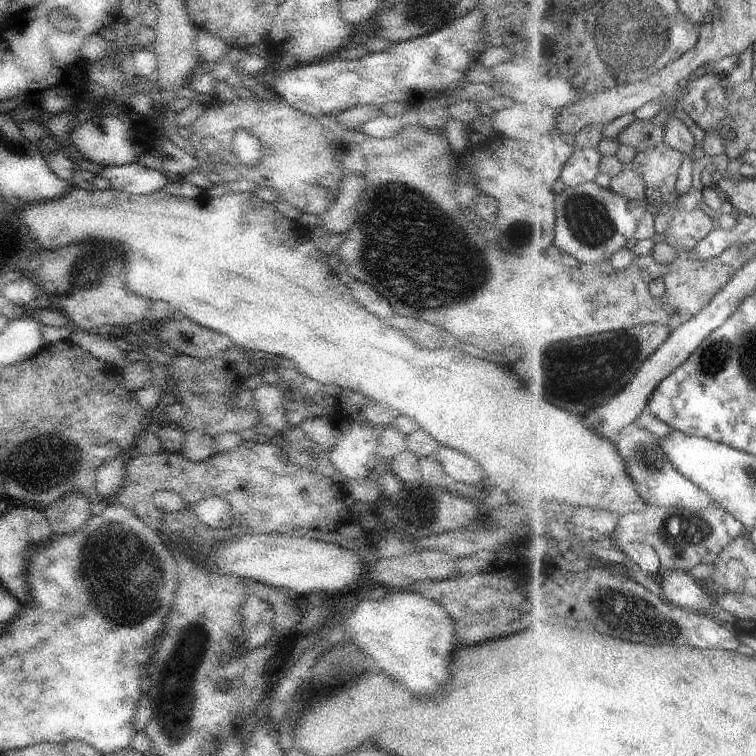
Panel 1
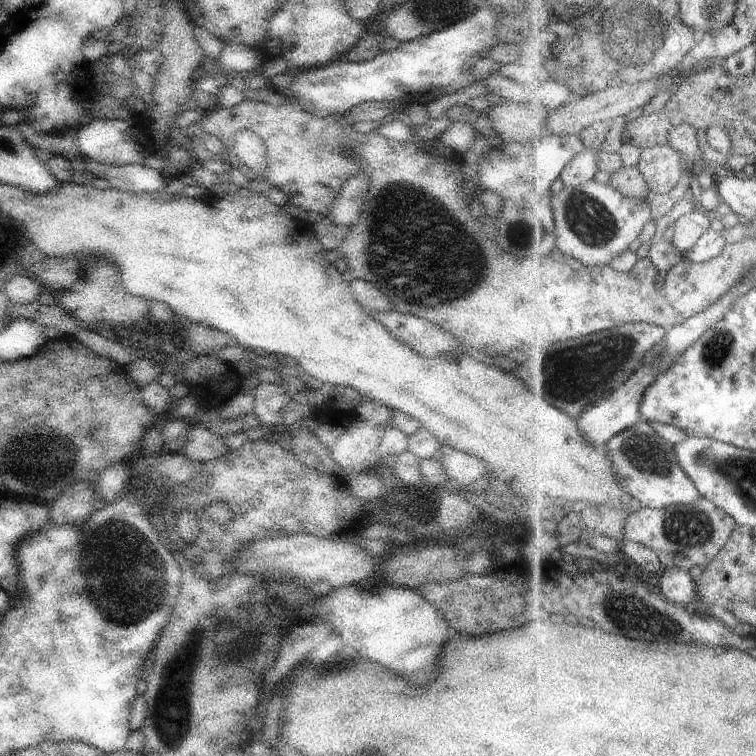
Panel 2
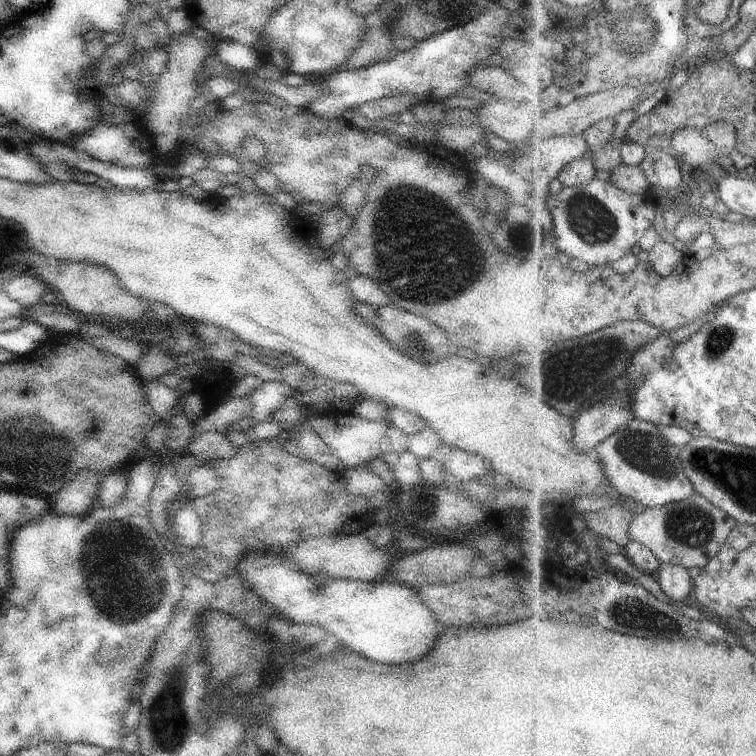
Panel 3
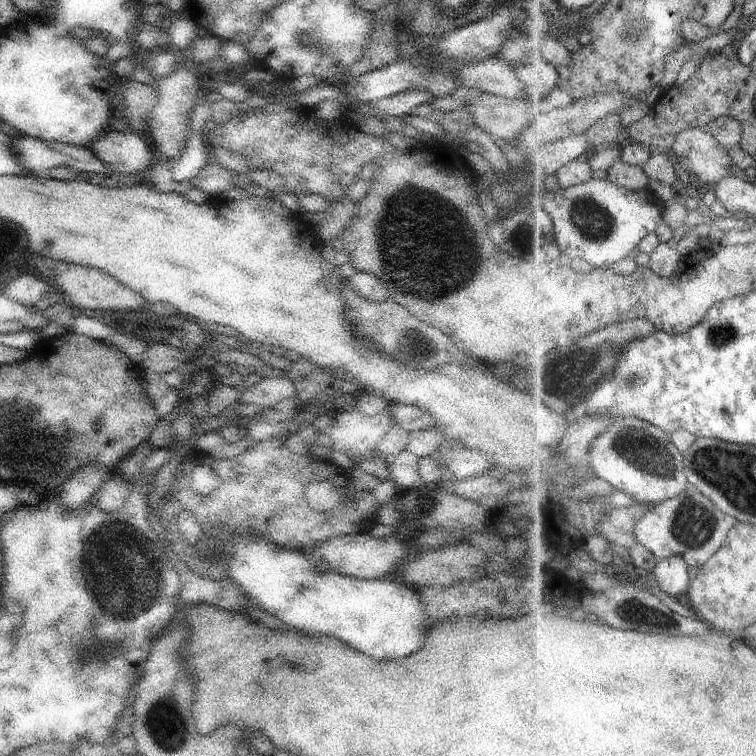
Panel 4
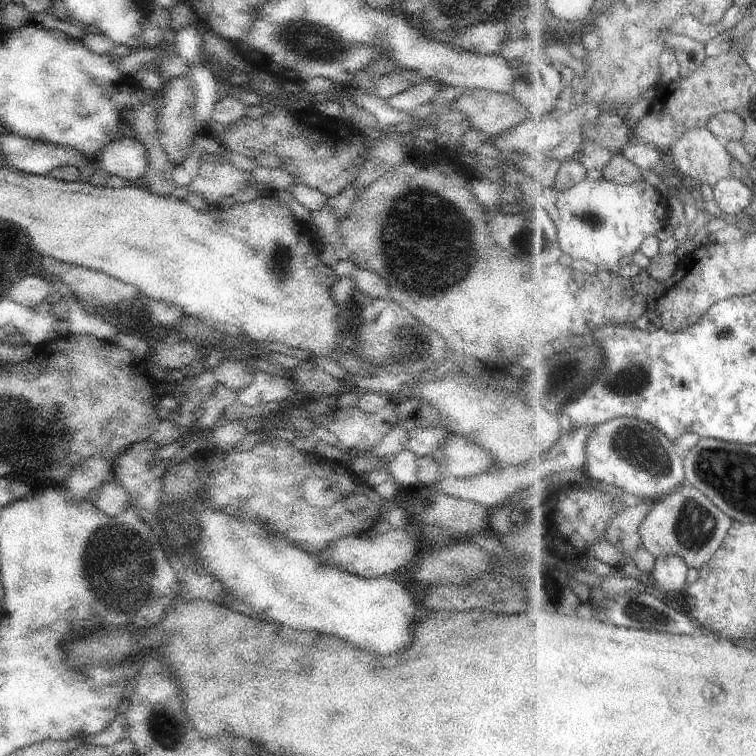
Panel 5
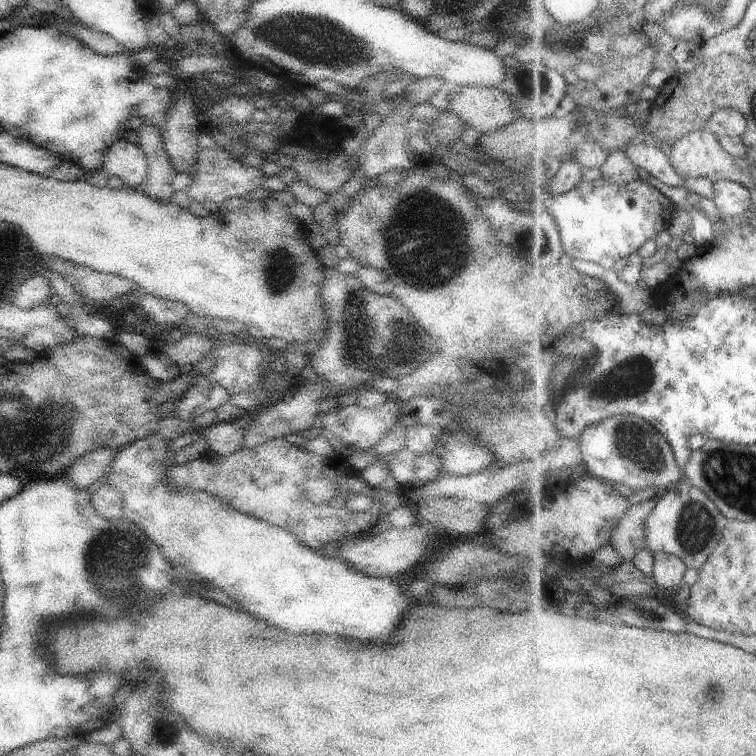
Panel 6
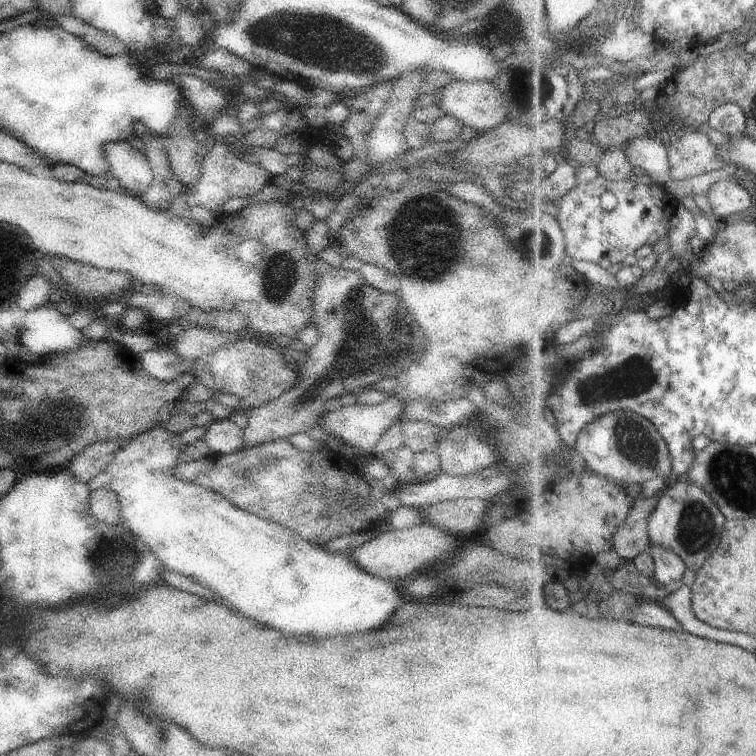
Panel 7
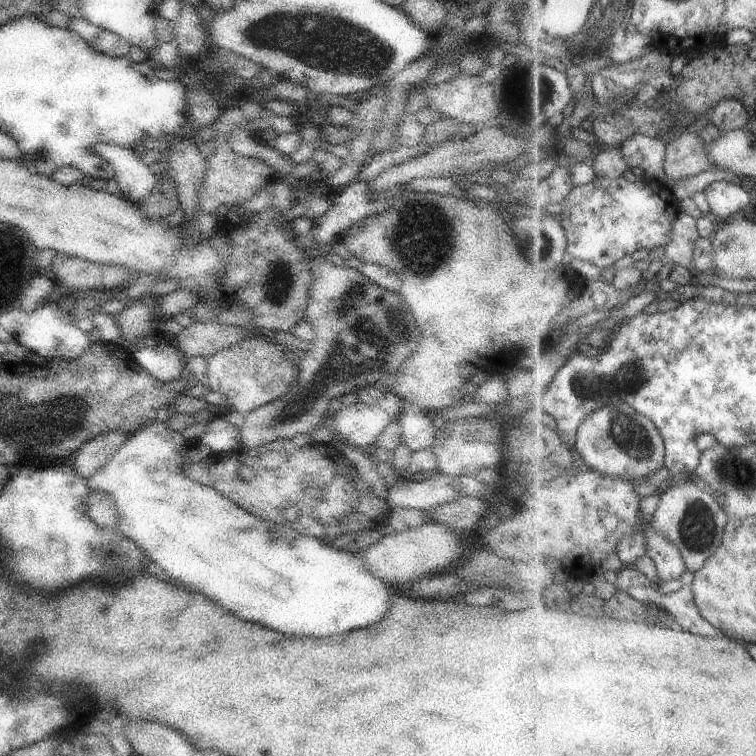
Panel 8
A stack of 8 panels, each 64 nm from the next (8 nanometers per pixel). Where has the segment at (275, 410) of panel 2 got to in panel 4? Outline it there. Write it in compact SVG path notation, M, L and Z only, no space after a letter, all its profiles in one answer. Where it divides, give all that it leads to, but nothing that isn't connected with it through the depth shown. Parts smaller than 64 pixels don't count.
M285 376L259 378L251 388L240 395L239 401L241 403L255 404L255 406L262 409L271 408L281 399L291 397L293 392L294 386Z

